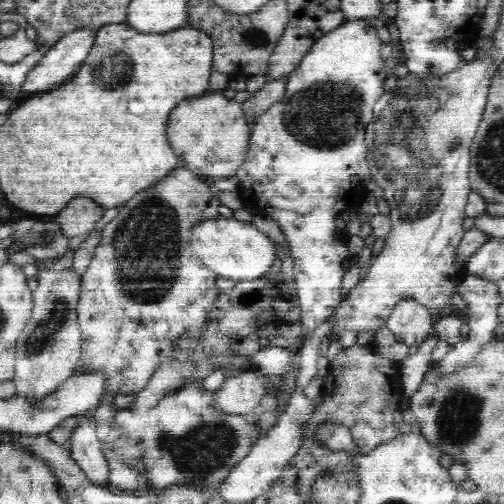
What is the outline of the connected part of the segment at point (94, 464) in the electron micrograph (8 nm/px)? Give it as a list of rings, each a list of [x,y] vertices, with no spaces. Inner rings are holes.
[[[82,420],[73,431],[67,447],[90,482],[111,490],[113,489],[109,477],[111,468],[107,456],[102,452],[98,433],[99,427],[94,420]]]

